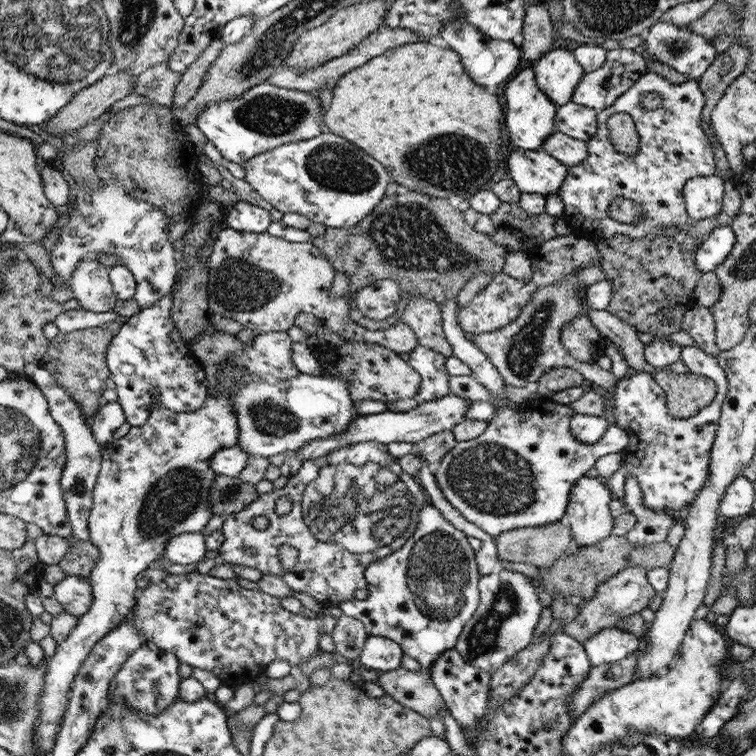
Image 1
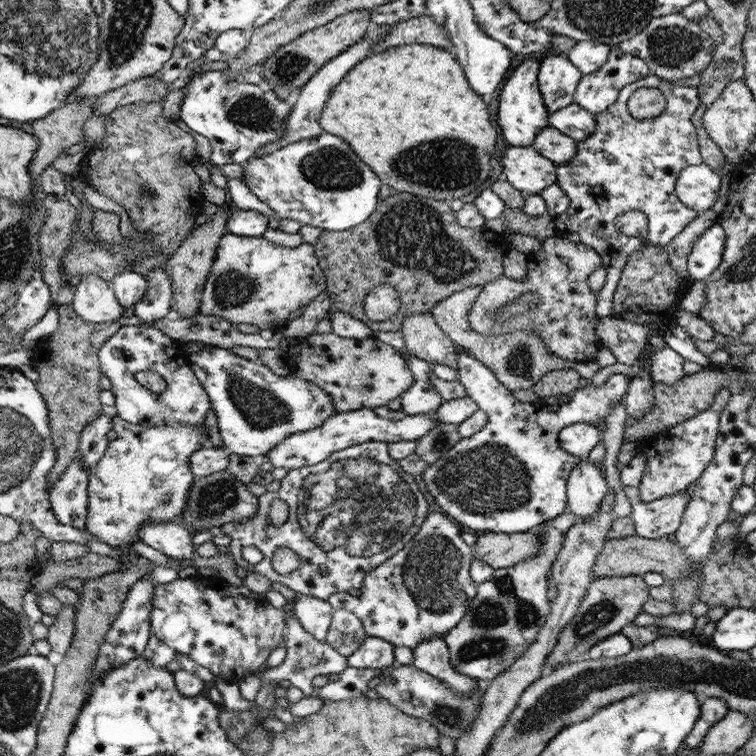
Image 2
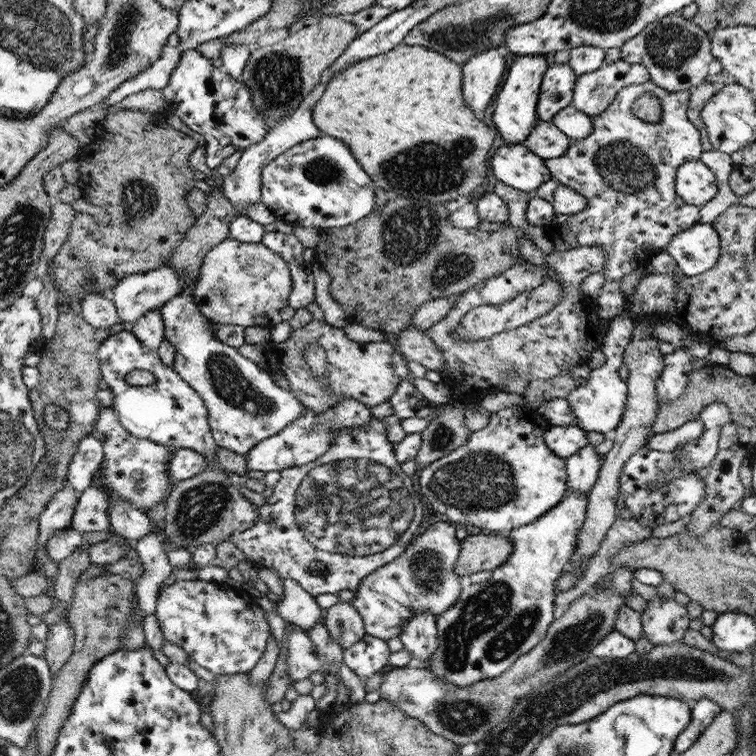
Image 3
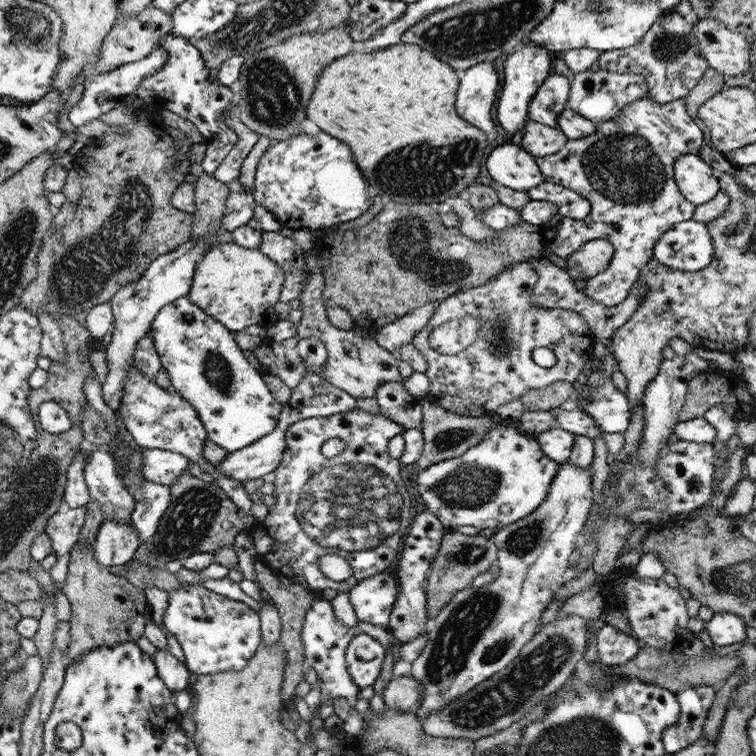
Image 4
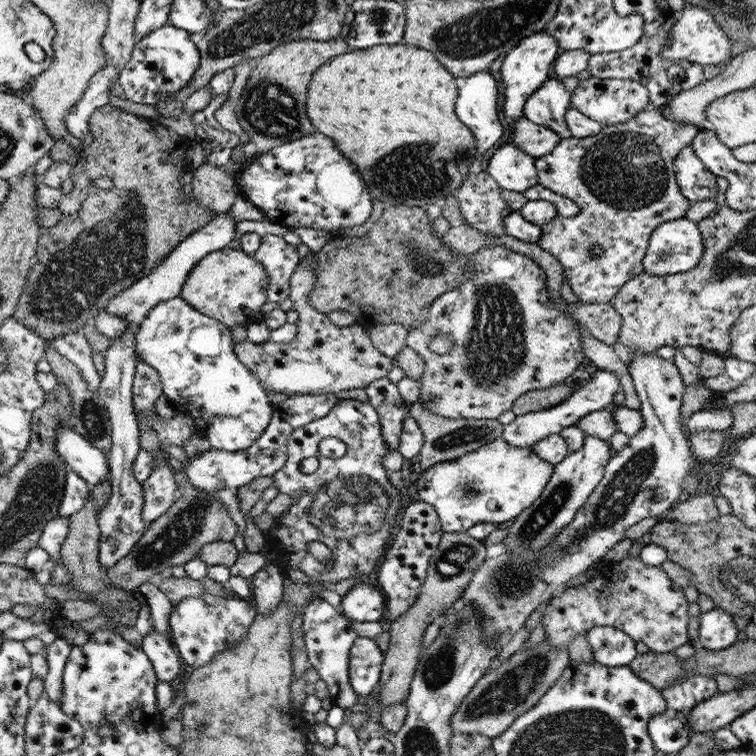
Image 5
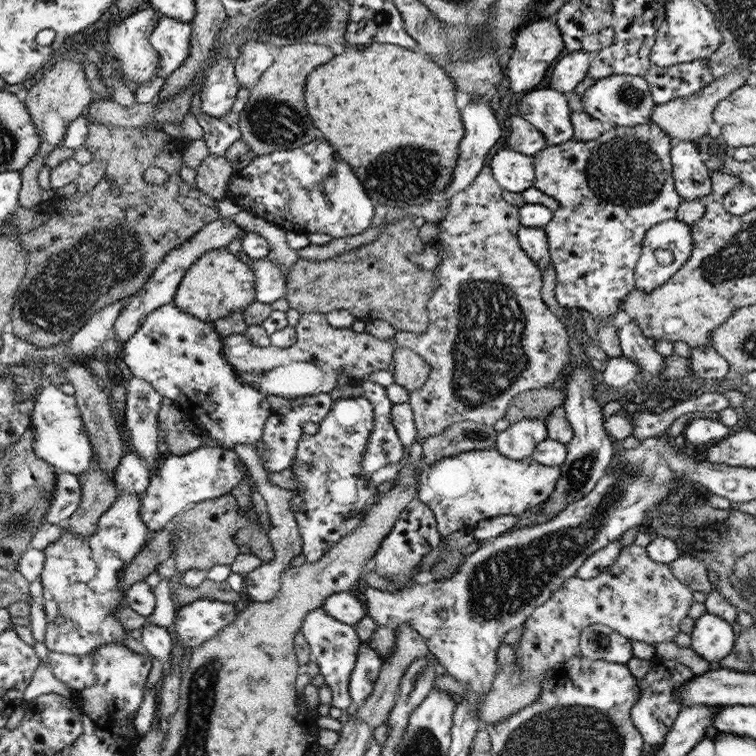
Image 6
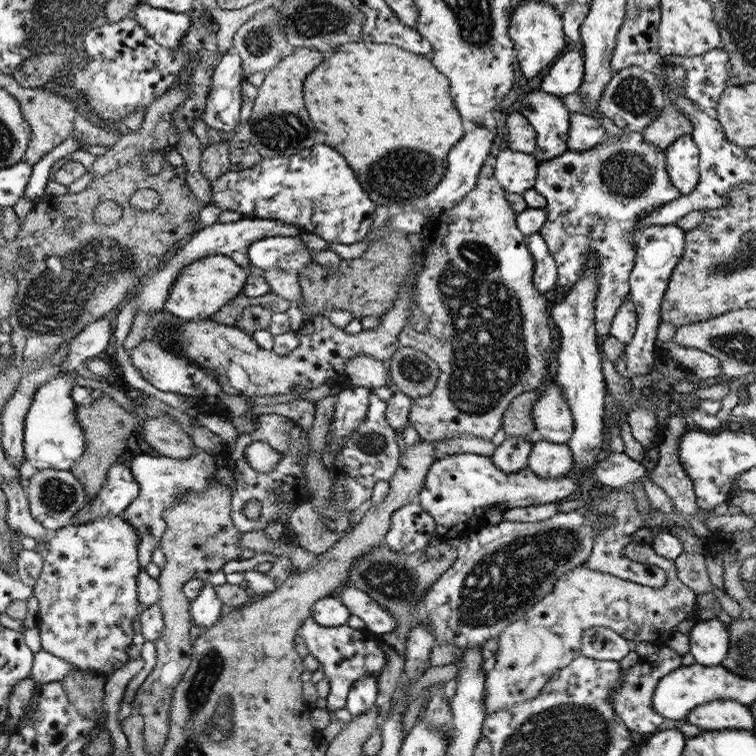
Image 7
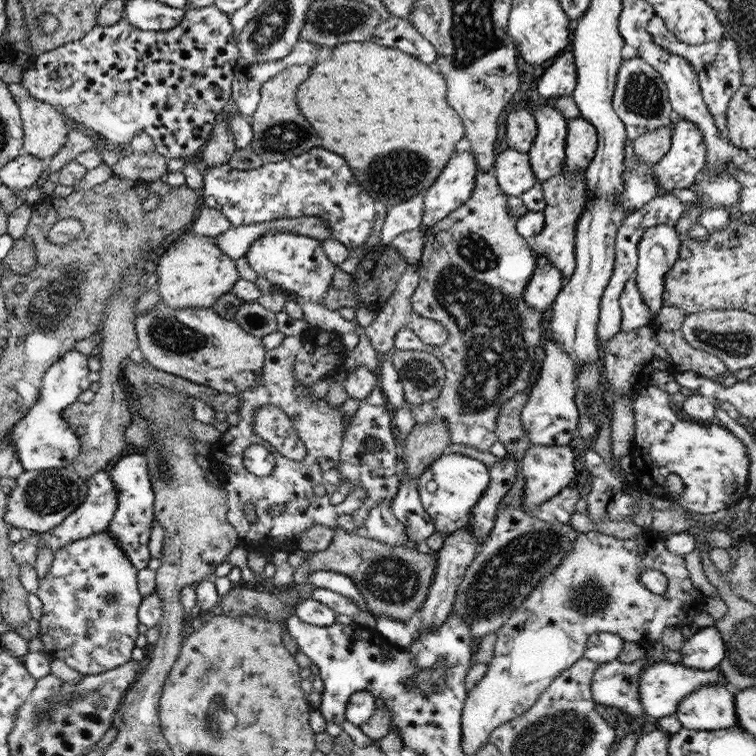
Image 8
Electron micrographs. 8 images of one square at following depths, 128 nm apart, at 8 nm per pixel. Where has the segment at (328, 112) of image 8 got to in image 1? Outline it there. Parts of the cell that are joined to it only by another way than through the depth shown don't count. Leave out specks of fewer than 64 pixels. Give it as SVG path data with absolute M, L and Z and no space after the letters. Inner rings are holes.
M421 40L384 51L339 78L330 90L322 121L325 130L344 137L384 164L392 182L409 191L457 201L491 187L490 180L499 166L502 118L504 108L498 98L466 76L457 52L441 42Z

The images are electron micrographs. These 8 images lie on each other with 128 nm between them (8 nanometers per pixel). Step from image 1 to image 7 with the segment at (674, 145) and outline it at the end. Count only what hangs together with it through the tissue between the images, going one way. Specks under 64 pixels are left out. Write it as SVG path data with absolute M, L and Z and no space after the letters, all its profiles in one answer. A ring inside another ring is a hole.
M625 131L620 137L606 137L594 148L580 153L566 149L564 154L556 159L537 163L536 170L533 188L547 200L547 220L539 233L554 257L559 272L559 284L555 287L560 288L566 296L580 282L589 261L587 258L590 255L597 258L600 279L596 285L595 327L598 337L602 339L608 336L612 319L624 299L628 298L629 272L633 269L637 245L635 226L646 216L652 216L652 212L660 210L660 206L670 204L683 194L670 183L666 171L665 150L644 141L642 132Z

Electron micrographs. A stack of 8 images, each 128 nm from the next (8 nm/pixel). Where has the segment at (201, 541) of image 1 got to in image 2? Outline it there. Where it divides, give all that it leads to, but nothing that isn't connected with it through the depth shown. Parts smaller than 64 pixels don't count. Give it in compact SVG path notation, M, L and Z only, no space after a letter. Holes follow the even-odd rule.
M176 521L144 523L139 528L139 540L165 554L169 560L194 558L193 533Z

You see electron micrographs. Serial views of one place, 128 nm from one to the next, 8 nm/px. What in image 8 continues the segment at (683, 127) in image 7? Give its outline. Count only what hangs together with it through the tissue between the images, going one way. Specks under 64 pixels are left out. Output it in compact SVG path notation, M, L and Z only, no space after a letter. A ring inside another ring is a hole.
M673 123L668 126L649 130L632 141L634 154L644 163L657 164L668 153L672 138Z

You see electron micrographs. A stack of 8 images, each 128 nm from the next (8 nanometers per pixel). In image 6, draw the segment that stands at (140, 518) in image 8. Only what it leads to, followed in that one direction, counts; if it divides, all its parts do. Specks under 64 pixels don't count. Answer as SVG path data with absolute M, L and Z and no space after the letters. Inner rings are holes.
M201 445L199 449L182 456L168 454L158 463L157 471L152 473L152 470L149 470L151 483L144 494L140 496L142 499L140 515L149 528L149 538L164 527L169 526L172 518L174 518L186 504L190 504L190 502L202 503L205 500L215 499L220 495L230 492L230 490L242 482L244 473L249 474L247 466L244 466L243 459L237 452L234 452L233 449L220 448L218 446Z

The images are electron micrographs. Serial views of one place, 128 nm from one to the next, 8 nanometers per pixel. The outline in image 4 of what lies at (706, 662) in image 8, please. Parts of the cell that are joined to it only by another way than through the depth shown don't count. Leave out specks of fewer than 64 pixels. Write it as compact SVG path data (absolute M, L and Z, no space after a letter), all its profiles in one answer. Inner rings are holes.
M714 613L705 628L716 647L731 646L748 638L748 626L732 613Z

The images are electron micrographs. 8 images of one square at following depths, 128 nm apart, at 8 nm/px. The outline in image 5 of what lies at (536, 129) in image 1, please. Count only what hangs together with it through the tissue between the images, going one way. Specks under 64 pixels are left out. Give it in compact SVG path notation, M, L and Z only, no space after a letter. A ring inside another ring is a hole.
M546 30L520 40L514 50L508 52L501 66L501 74L505 84L506 100L503 112L510 116L509 120L516 120L523 115L523 106L532 93L548 80L550 66L560 54L557 40Z

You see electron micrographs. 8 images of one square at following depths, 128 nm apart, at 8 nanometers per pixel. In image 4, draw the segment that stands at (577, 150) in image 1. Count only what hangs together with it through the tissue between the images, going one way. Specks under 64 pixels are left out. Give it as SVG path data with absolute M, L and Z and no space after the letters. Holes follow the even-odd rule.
M528 120L516 142L524 151L536 158L560 152L567 142L567 136L559 128Z

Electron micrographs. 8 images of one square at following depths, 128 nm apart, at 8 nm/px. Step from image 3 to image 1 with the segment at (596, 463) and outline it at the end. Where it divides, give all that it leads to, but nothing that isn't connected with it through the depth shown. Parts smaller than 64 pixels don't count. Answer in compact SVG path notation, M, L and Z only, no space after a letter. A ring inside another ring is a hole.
M584 475L572 485L565 519L572 529L575 544L587 547L600 542L603 538L612 534L614 517L612 517L608 507L611 500L610 489L606 486L604 479L600 477Z

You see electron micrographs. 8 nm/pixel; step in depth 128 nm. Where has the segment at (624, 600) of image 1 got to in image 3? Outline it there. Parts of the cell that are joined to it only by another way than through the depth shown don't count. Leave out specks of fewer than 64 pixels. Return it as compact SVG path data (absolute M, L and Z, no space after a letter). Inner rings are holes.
M618 567L608 576L612 578L608 587L602 589L596 583L592 591L587 591L564 611L560 611L548 628L544 640L530 652L520 656L503 675L481 680L468 687L456 687L436 679L432 672L413 664L398 669L391 668L383 674L379 689L381 699L392 702L408 716L423 722L430 732L451 740L455 745L462 747L470 742L479 743L493 726L510 716L520 699L589 658L596 643L610 632L616 631L614 624L618 609L624 605L623 596L634 591L631 587L634 575L628 567Z

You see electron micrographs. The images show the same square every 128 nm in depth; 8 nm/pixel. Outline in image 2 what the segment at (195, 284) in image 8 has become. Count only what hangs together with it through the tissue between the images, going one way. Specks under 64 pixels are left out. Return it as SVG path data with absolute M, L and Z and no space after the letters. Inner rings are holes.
M226 232L219 240L199 314L218 316L237 326L252 324L260 330L281 330L290 312L305 307L327 288L327 273L319 264L313 245L303 242L296 248L288 248L278 246L263 236Z

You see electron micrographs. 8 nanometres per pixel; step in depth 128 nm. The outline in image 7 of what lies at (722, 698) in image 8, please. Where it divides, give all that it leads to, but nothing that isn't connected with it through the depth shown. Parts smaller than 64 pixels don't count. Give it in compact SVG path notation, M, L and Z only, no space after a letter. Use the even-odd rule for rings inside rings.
M712 700L708 704L700 704L685 716L684 720L694 726L699 726L704 731L713 730L745 730L754 731L754 717L750 708L734 700Z

